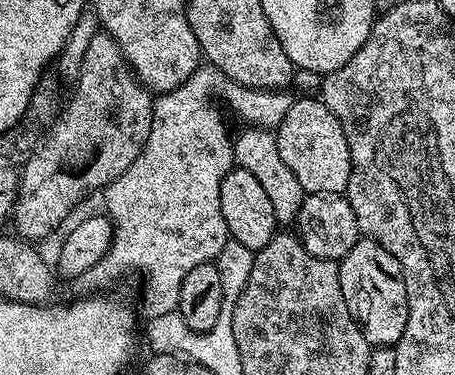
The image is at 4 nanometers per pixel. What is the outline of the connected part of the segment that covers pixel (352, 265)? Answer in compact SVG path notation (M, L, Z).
M361 239L354 243L354 247L350 247L348 254L340 258L338 264L346 307L352 318L356 320L356 326L362 331L362 335L366 335L368 344L373 347L395 347L406 331L406 319L408 318L406 283L398 259L394 259L394 255L390 255L390 251L386 251L386 247L382 247L376 241Z

